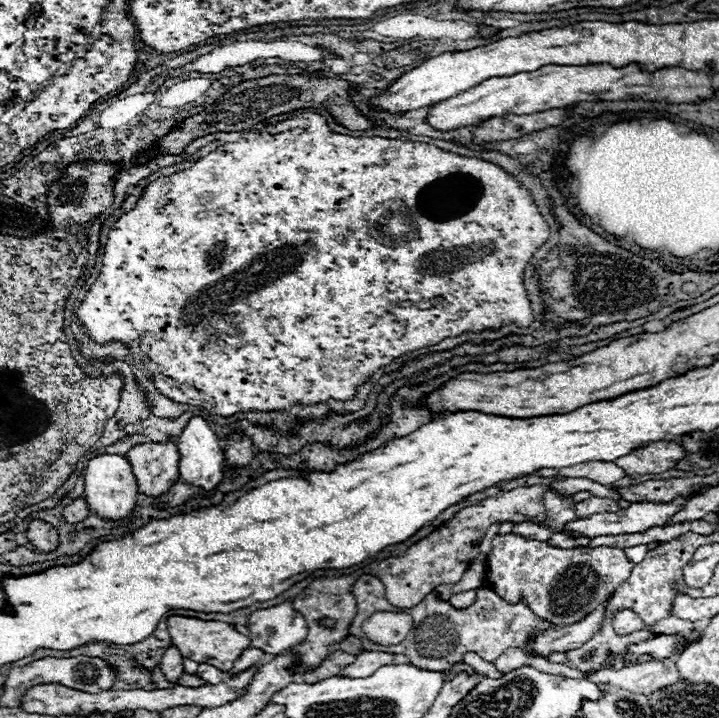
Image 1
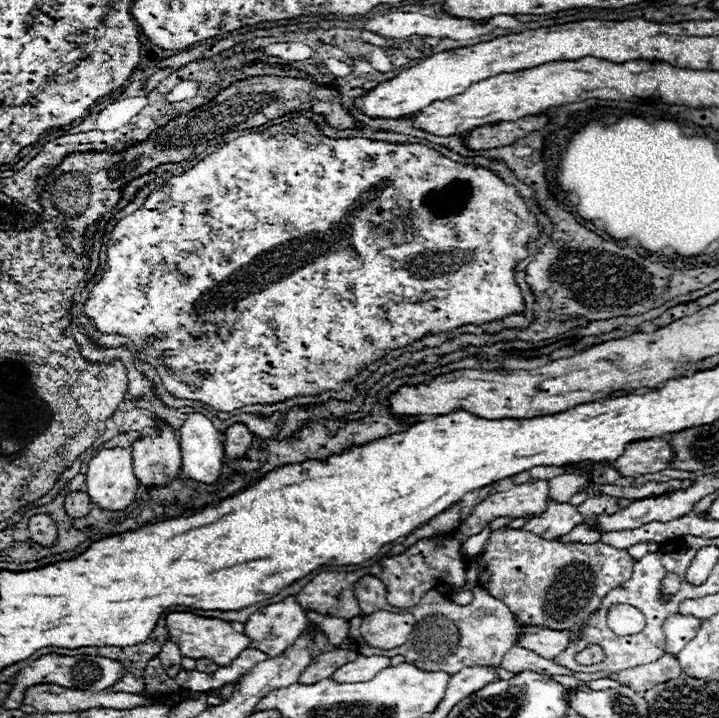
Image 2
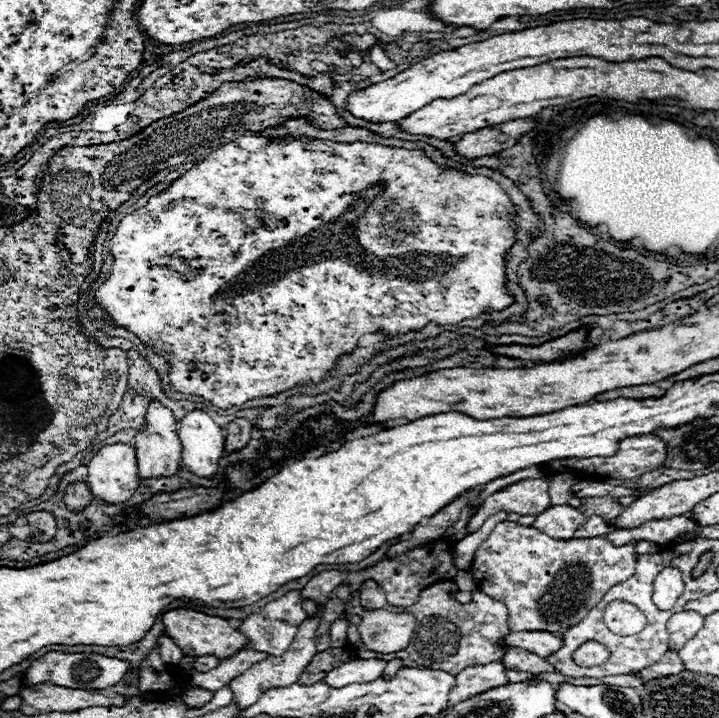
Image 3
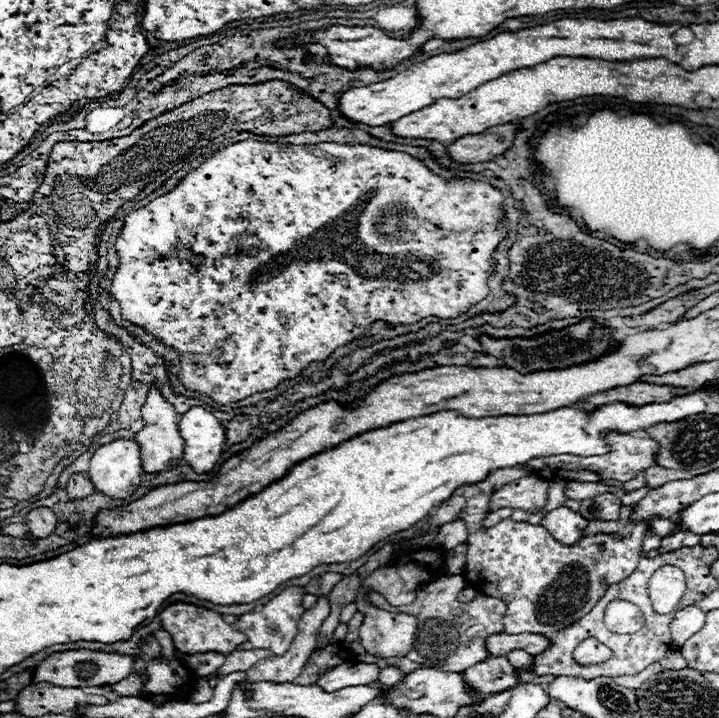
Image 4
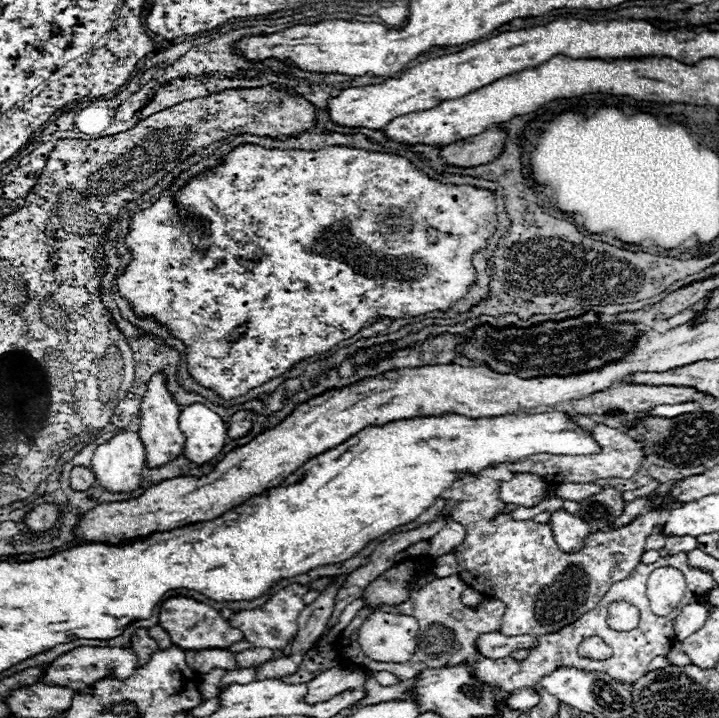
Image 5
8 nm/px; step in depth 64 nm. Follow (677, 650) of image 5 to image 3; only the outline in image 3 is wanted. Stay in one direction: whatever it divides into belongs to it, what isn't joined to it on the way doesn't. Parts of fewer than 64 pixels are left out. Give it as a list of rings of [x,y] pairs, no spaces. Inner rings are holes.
[[[666,652],[662,656],[662,660],[658,660],[656,664],[648,666],[648,668],[642,668],[640,672],[632,672],[634,676],[642,676],[644,682],[652,680],[652,678],[658,678],[658,676],[672,676],[672,674],[680,674],[684,670],[684,664],[682,660],[678,658],[676,652]]]

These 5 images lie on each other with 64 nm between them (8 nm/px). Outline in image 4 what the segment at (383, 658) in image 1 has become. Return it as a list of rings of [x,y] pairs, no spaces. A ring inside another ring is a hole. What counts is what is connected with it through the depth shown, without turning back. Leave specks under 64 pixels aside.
[[[346,662],[326,672],[316,684],[320,684],[326,692],[334,692],[346,686],[356,686],[356,684],[372,684],[378,680],[380,670],[382,668],[368,662],[352,662],[352,664]]]

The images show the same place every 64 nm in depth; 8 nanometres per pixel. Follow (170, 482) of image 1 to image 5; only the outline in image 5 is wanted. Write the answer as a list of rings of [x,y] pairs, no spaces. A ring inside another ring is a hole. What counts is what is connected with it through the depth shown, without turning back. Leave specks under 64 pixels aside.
[[[162,374],[152,376],[152,380],[148,382],[148,390],[144,394],[144,402],[140,406],[140,416],[138,416],[142,420],[142,428],[140,428],[138,436],[146,448],[146,466],[148,468],[158,468],[158,466],[168,464],[170,460],[180,456],[184,450],[184,436],[178,428],[180,406],[172,400],[172,396],[164,384],[166,384],[166,380]]]

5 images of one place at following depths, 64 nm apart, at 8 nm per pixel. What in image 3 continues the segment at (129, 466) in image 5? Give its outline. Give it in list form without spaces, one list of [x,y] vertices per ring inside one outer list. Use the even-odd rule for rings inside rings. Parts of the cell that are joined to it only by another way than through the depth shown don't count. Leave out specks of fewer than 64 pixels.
[[[112,444],[100,448],[90,464],[86,484],[94,498],[106,504],[122,504],[130,500],[138,486],[138,466],[132,444]]]

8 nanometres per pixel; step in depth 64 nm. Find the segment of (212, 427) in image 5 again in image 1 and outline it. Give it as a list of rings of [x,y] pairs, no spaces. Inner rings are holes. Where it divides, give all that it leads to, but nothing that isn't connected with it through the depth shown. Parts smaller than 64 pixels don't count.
[[[200,416],[192,418],[186,428],[180,434],[180,440],[176,440],[180,462],[178,462],[178,472],[180,480],[204,490],[214,490],[224,476],[224,452],[222,452],[222,440],[210,430],[208,422],[202,420]]]

